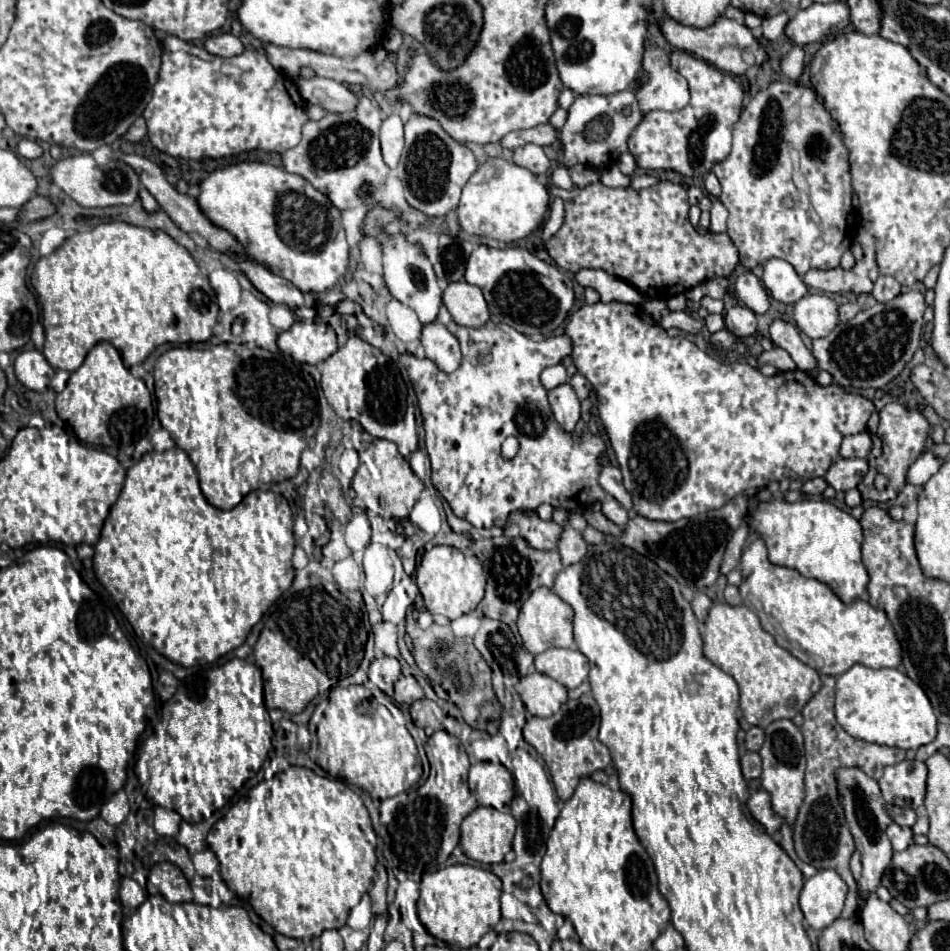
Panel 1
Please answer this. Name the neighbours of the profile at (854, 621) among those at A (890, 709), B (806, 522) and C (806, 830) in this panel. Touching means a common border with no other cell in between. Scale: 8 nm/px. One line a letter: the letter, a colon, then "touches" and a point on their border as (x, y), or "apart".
A: touches (869, 667)
B: touches (807, 577)
C: touches (828, 675)

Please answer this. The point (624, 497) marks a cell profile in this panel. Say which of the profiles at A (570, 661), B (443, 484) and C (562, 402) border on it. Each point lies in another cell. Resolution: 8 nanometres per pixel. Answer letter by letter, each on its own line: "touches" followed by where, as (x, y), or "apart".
A: apart
B: touches (598, 479)
C: apart

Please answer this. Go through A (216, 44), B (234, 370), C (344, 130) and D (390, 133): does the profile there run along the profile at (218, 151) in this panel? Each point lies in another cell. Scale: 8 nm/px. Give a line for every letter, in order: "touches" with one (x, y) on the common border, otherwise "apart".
A: touches (220, 55)
B: apart
C: touches (300, 138)
D: apart

